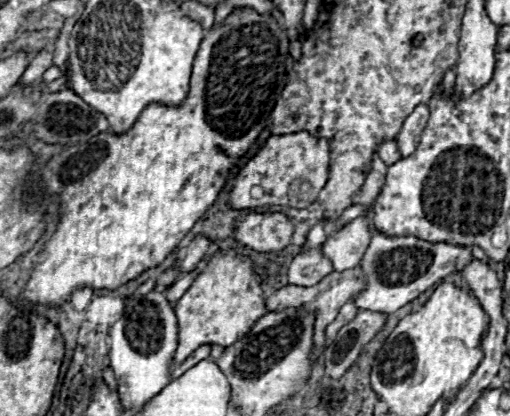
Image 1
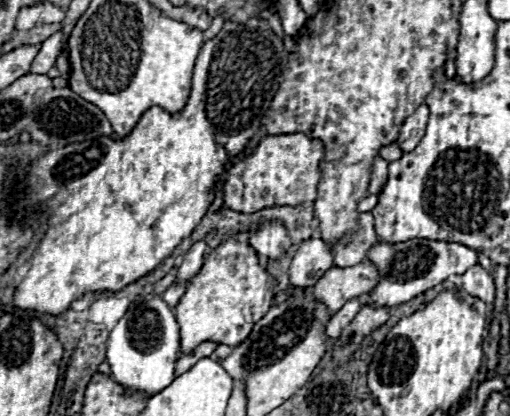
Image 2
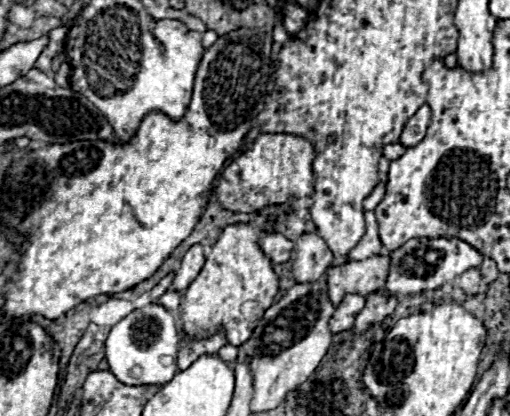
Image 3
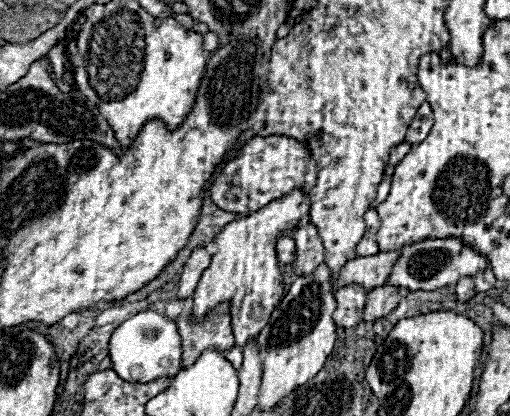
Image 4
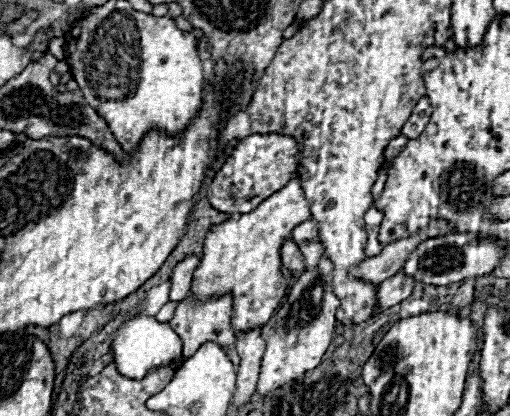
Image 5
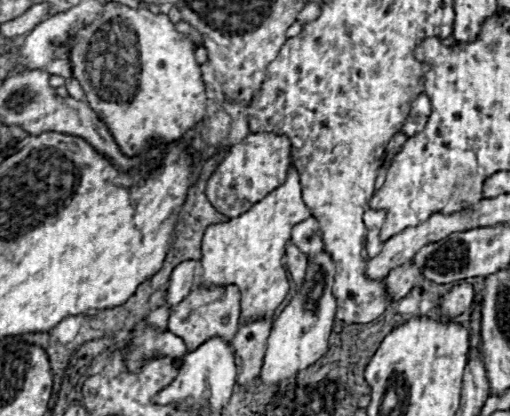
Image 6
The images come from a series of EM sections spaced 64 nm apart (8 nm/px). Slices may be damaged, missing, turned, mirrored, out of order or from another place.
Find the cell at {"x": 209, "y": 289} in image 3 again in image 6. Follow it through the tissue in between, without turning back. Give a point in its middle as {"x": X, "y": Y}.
{"x": 247, "y": 252}

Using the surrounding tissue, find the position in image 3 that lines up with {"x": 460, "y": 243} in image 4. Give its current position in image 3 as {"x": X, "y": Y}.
{"x": 463, "y": 240}

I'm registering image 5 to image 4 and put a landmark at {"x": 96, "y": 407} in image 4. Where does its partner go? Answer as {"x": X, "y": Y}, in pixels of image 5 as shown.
{"x": 93, "y": 408}

